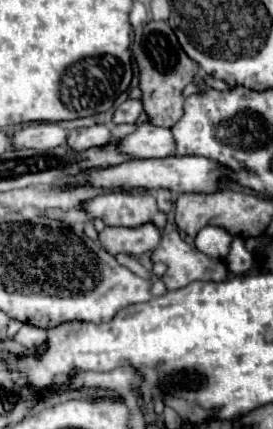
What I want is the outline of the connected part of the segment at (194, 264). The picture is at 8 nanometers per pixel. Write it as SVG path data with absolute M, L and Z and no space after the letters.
M177 230L163 234L159 246L151 254L151 262L163 262L167 266L167 272L161 278L167 290L183 288L195 280L221 282L229 276L223 260L201 254L197 248L189 246Z

